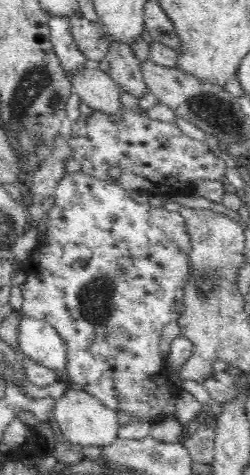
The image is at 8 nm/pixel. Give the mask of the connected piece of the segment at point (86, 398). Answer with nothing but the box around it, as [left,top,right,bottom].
[55,388,119,448]

